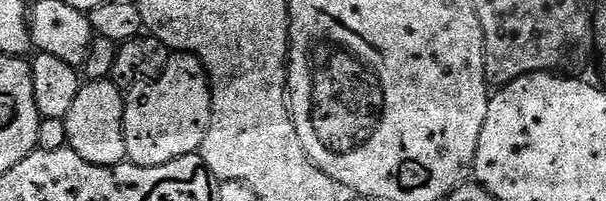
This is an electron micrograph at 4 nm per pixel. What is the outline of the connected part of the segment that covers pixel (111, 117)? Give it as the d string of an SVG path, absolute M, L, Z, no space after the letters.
M87 80L72 102L72 111L64 118L66 122L66 144L76 151L80 159L100 167L121 165L127 160L124 139L124 111L126 98L123 90L113 85L113 80Z

